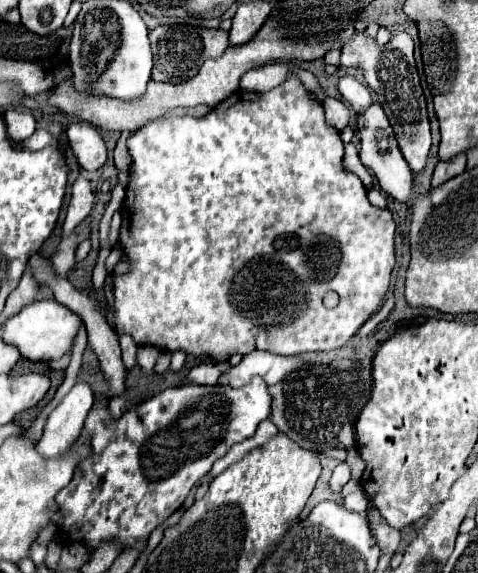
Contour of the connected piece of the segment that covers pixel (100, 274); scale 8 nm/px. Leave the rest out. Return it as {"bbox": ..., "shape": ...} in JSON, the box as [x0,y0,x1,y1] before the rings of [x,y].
{"bbox":[92,257,108,287],"shape":[[[98,257],[98,263],[92,271],[92,281],[94,281],[94,287],[104,287],[104,279],[106,279],[108,271],[106,271],[106,259],[104,257]]]}

